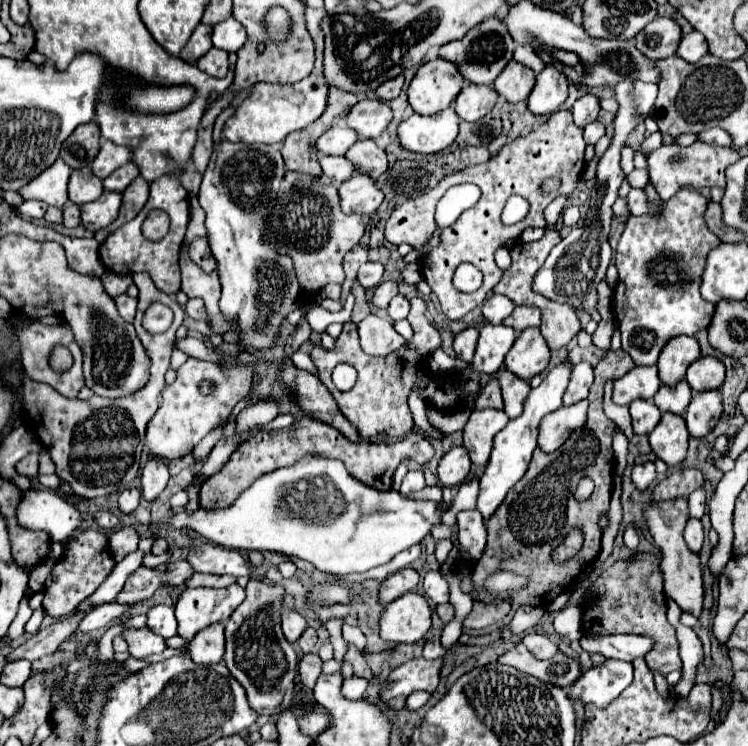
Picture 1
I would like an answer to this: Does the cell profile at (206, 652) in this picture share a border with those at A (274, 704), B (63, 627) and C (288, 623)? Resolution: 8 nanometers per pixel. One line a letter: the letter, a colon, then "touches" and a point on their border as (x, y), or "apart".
A: touches (225, 642)
B: apart
C: apart

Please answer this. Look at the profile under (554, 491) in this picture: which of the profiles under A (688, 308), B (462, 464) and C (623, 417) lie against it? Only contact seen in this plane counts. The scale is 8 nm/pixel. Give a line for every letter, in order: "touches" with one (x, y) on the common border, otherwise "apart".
A: touches (629, 355)
B: apart
C: touches (603, 408)

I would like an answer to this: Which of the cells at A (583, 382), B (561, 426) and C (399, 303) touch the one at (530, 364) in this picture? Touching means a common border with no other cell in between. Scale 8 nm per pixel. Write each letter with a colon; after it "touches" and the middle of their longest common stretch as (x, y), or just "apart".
A: apart
B: apart
C: apart

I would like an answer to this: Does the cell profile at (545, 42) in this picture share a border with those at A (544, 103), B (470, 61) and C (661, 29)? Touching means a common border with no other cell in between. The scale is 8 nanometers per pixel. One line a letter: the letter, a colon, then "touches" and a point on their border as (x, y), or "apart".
A: touches (559, 70)
B: touches (508, 30)
C: touches (642, 52)

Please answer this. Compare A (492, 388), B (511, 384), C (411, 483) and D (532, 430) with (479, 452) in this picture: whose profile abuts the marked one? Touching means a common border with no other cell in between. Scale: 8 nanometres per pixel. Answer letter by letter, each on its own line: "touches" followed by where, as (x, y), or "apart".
A: touches (488, 407)
B: touches (506, 414)
C: apart
D: touches (493, 440)

